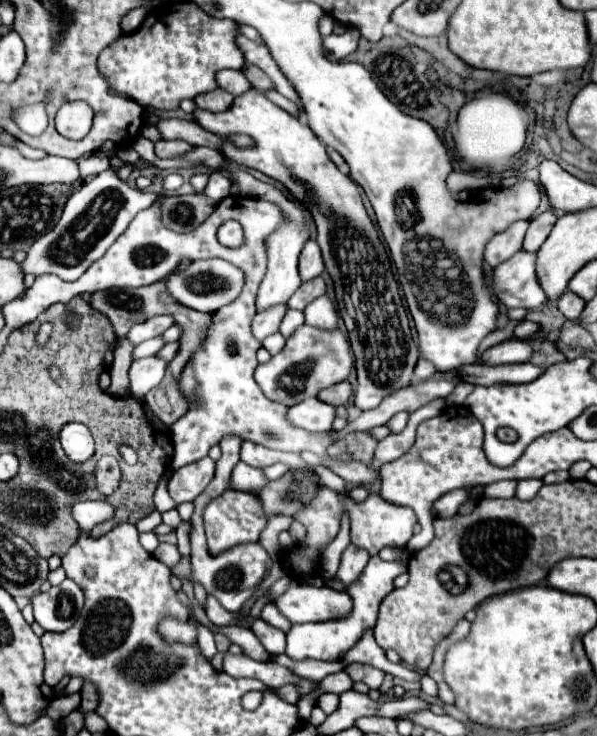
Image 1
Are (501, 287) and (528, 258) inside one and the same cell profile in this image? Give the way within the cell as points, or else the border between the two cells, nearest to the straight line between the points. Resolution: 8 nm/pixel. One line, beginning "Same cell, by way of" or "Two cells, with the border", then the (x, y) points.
Same cell, by way of (502, 283)

